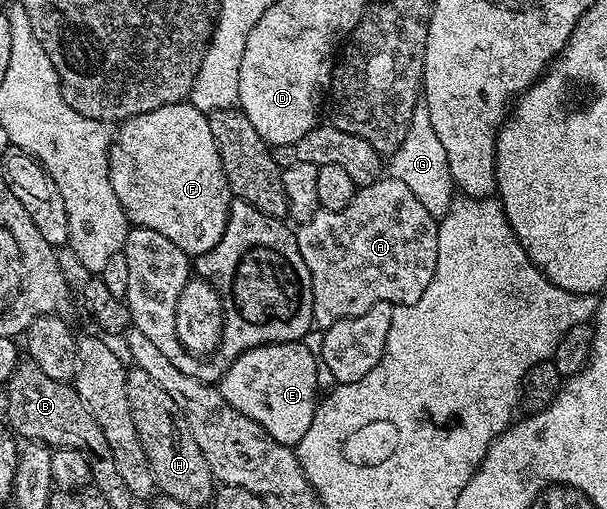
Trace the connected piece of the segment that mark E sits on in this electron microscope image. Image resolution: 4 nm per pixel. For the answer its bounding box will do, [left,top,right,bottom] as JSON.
[219,341,319,447]

